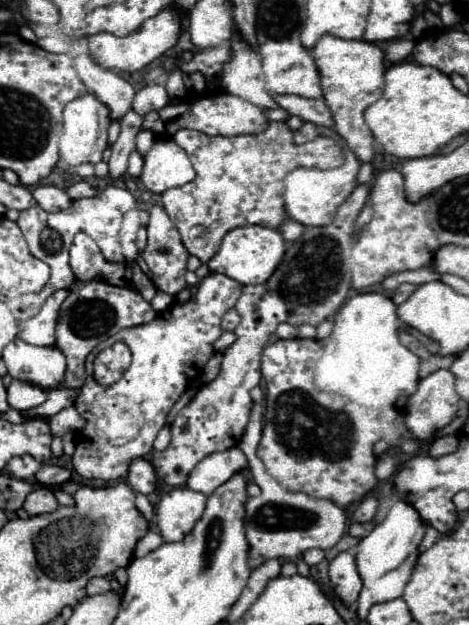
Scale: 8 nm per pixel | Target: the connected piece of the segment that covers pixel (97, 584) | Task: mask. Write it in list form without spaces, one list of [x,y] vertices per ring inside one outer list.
[[[91,578],[89,586],[87,586],[87,596],[95,596],[95,594],[105,594],[109,592],[109,580],[107,578]]]

